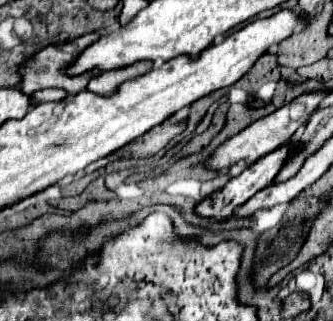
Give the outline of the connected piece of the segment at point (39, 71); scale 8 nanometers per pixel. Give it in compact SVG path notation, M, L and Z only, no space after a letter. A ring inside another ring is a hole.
M87 33L69 43L47 45L43 51L33 55L19 67L19 75L21 75L19 89L25 95L47 87L61 87L69 95L75 95L77 91L85 89L91 75L79 75L75 79L69 79L67 75L63 75L63 67L69 65L79 55L79 51L89 47L97 37L99 33Z

